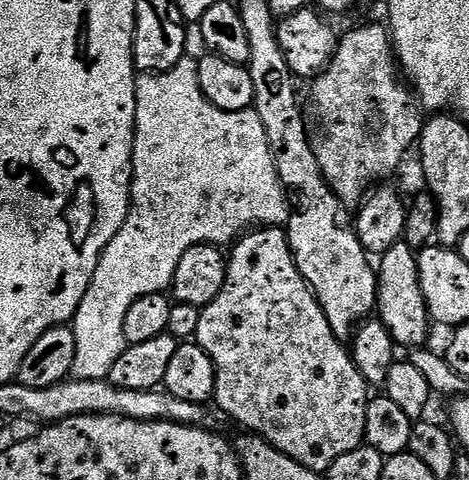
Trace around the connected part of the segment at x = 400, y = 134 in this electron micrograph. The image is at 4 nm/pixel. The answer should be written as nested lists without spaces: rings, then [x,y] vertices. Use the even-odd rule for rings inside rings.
[[[367,21],[364,27],[349,32],[344,39],[342,36],[335,44],[335,52],[327,69],[315,76],[310,87],[311,95],[315,98],[315,111],[319,114],[320,135],[314,136],[313,146],[321,165],[321,173],[344,207],[358,208],[372,186],[371,179],[387,181],[402,165],[407,150],[410,147],[412,150],[418,144],[425,122],[424,108],[417,102],[410,86],[401,78],[390,30],[382,22]],[[382,107],[387,116],[383,119],[383,128],[374,135],[370,127],[371,118]]]

